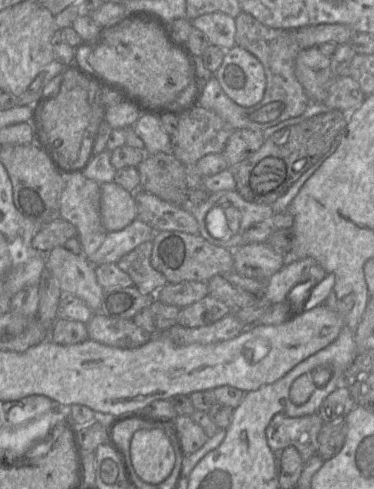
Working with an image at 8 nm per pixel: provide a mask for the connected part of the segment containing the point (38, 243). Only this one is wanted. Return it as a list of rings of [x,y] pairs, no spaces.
[[[61,218],[42,225],[33,237],[32,246],[45,254],[56,247],[63,247],[73,254],[84,255],[76,227]]]

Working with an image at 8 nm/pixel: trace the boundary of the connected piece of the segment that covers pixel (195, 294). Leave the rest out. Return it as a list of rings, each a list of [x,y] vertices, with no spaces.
[[[206,282],[167,283],[156,293],[156,299],[178,308],[193,304],[209,294]]]

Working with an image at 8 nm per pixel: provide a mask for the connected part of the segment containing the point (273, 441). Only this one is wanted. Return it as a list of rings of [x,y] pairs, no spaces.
[[[318,413],[289,417],[276,414],[266,428],[266,438],[275,456],[275,465],[280,472],[282,451],[287,446],[294,446],[303,462],[308,461],[318,451],[318,433],[323,425]]]

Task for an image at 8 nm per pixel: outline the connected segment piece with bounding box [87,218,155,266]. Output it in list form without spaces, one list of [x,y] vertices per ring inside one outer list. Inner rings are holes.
[[[136,218],[121,231],[107,232],[106,238],[96,253],[87,258],[93,266],[117,263],[123,256],[140,244],[152,240],[155,231]]]

